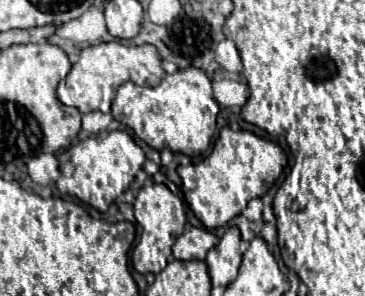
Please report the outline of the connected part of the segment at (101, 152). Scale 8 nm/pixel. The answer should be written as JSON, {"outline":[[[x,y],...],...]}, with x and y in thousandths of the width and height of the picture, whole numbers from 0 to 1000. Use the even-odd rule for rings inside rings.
{"outline":[[[312,439],[200,486],[192,503],[162,520],[162,544],[170,595],[153,611],[153,625],[167,652],[214,666],[225,686],[252,693],[258,706],[285,720],[318,679],[318,666],[329,666],[351,639],[373,584],[389,571],[400,530],[345,443]]]}

